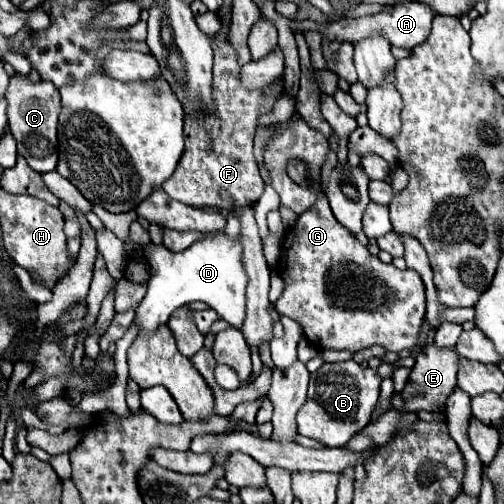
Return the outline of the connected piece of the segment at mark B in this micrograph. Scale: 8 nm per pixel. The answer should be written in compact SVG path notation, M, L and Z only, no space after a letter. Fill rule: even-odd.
M355 360L323 364L309 380L309 398L297 412L297 432L321 442L327 448L345 446L351 436L363 430L377 406L381 376L375 368L361 368Z

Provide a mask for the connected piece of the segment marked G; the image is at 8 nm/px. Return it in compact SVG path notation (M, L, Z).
M321 188L315 204L287 230L283 262L285 290L275 308L295 320L315 348L359 352L379 344L389 352L401 352L417 346L425 318L421 276L415 270L399 270L371 256L367 246L337 222Z

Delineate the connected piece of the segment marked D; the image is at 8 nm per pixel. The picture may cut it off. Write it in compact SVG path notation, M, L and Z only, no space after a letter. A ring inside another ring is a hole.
M219 236L195 242L183 252L171 252L165 246L145 246L145 258L151 266L149 290L137 308L137 322L141 330L155 330L159 324L167 324L171 314L191 302L205 302L225 322L241 330L245 322L245 290L249 276L243 266L243 242L241 236Z

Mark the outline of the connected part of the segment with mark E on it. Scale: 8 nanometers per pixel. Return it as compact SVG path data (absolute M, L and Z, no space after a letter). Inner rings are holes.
M433 344L421 346L419 354L417 354L417 362L409 374L409 380L403 388L403 392L399 394L403 400L401 412L419 412L419 410L437 412L437 410L443 410L449 394L457 388L457 360L459 360L459 354L455 350L437 348Z

